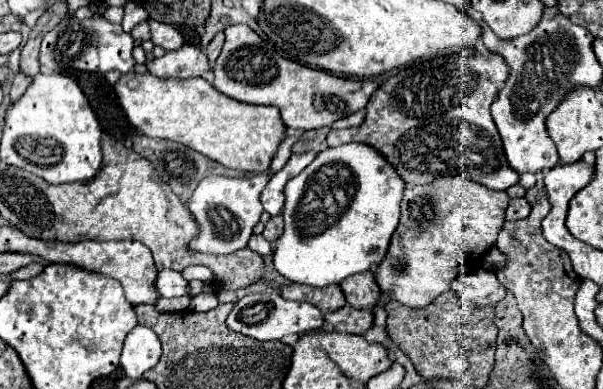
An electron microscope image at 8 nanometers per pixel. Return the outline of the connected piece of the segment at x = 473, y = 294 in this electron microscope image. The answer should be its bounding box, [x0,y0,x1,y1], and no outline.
[453,270,505,306]

